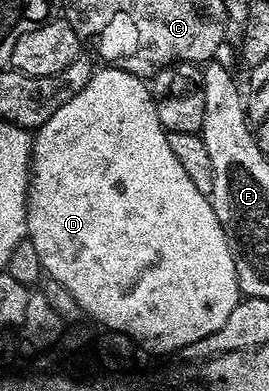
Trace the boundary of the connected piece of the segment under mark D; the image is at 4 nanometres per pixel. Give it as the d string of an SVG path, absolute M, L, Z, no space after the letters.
M113 65L103 66L95 70L93 77L48 121L44 121L42 127L37 128L32 135L32 146L28 160L28 186L25 188L26 197L26 222L24 224L25 234L36 245L36 253L40 256L43 272L49 278L60 281L80 301L83 312L91 315L98 323L103 323L103 328L112 331L122 331L129 335L139 348L150 351L159 351L166 355L169 351L181 352L183 347L192 345L192 341L200 341L208 337L208 333L216 333L224 321L228 321L228 313L236 309L240 292L238 289L238 278L236 277L236 265L230 252L230 242L226 239L224 229L214 212L214 206L196 185L192 185L188 173L184 173L183 166L176 159L176 153L172 153L170 137L163 127L158 116L158 104L155 96L150 96L146 88L147 80L140 75L133 75L124 69Z

